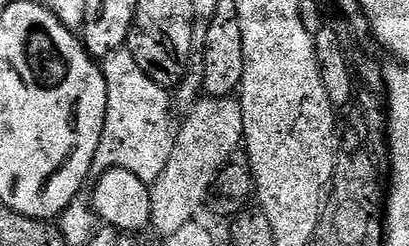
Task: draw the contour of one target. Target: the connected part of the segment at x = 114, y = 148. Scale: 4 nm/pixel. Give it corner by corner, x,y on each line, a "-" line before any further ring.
128,49
111,51
101,60
100,66
108,89
108,105
104,133
93,157
91,174
97,177
119,167
128,169
128,173
136,173
140,181
152,185
160,173
164,173
164,165
168,165
168,157
172,157
174,148
176,119
174,123
171,92
152,81
152,77
136,65
136,57
132,57

